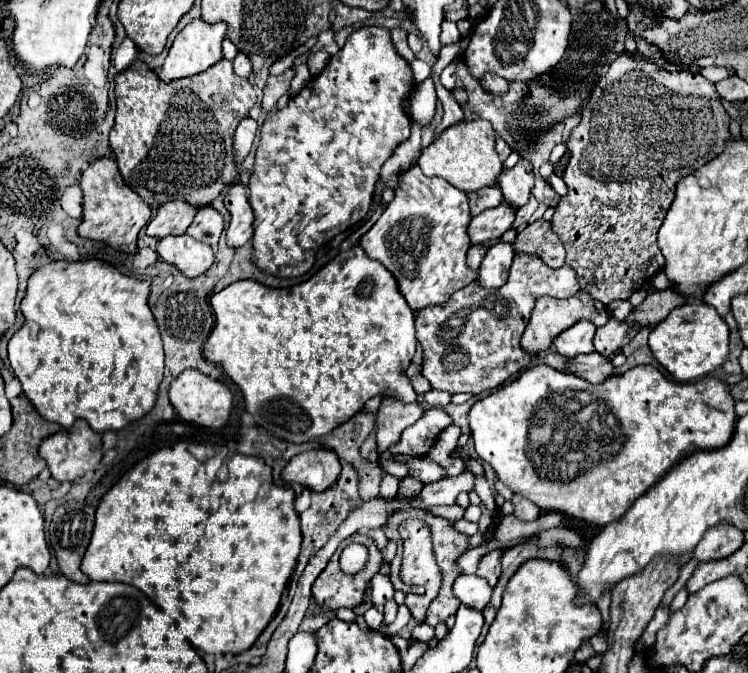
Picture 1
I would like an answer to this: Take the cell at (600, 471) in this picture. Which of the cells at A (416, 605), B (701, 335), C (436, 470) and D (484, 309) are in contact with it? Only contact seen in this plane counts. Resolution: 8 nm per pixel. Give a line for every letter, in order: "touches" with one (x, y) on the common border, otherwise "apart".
A: apart
B: touches (686, 381)
C: apart
D: touches (500, 385)

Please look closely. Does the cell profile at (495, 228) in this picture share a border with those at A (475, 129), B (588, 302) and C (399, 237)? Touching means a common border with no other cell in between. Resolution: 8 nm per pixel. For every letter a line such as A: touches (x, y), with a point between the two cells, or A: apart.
A: apart
B: apart
C: touches (468, 233)

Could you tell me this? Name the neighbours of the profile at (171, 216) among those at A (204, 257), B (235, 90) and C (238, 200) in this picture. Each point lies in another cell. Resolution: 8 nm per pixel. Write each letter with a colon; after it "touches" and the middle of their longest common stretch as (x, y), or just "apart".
A: touches (171, 234)
B: touches (181, 199)
C: apart

